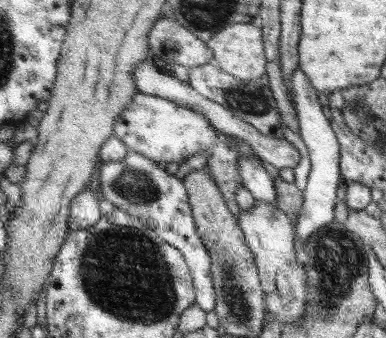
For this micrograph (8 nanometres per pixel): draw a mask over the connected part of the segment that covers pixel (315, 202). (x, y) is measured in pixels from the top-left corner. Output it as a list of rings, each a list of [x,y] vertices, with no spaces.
[[[299,66],[292,73],[290,90],[292,90],[292,98],[295,104],[295,110],[299,120],[299,134],[308,148],[308,154],[311,160],[311,169],[307,178],[307,184],[303,191],[303,206],[298,213],[296,221],[296,236],[302,242],[302,246],[306,245],[308,238],[318,233],[324,226],[331,225],[335,221],[335,207],[338,202],[340,182],[340,170],[338,170],[338,160],[342,160],[342,156],[338,156],[338,142],[333,128],[326,120],[326,116],[322,114],[322,106],[318,102],[318,94],[316,89],[311,85],[310,78],[301,70]]]

